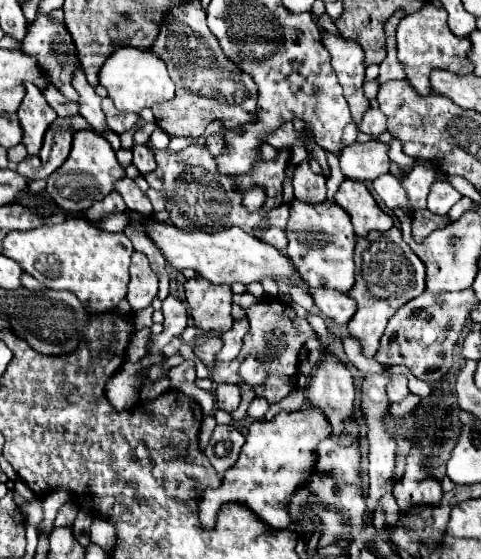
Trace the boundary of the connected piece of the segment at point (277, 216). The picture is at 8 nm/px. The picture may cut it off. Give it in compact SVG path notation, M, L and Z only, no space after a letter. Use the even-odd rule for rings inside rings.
M284 203L284 205L268 211L268 223L270 223L270 225L276 225L276 227L284 227L286 221L288 221L288 217L290 217L290 209L288 209L288 207L290 207L290 205Z

